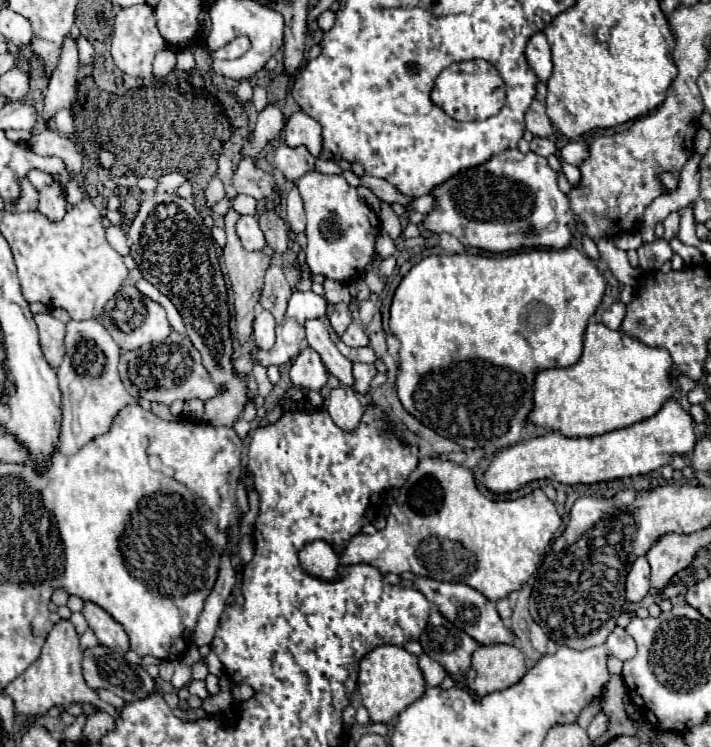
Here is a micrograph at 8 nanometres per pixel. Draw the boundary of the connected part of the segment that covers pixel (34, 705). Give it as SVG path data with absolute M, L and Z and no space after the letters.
M64 619L50 631L48 641L42 649L42 657L36 659L18 679L14 679L14 683L6 685L2 693L14 699L16 715L24 717L40 717L52 707L68 707L72 703L90 703L96 709L112 709L100 699L94 689L86 685L82 675L82 649L78 647L78 635L72 623Z

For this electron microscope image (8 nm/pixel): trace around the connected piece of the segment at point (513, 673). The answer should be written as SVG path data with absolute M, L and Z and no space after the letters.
M480 645L472 655L466 685L474 695L484 697L518 683L524 673L524 653L514 645Z

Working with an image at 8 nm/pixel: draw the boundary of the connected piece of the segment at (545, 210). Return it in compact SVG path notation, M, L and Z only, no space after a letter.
M518 149L494 155L482 167L474 167L454 179L448 179L434 191L436 207L426 215L424 227L436 235L454 235L464 247L482 249L488 253L512 253L518 249L564 249L570 245L572 233L568 223L572 221L572 209L568 197L558 189L556 171L548 167L548 161L536 153L520 153Z

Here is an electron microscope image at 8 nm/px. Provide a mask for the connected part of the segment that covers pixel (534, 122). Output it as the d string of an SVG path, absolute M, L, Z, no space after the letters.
M532 101L528 113L526 113L526 129L534 137L552 137L552 123L546 115L546 105L540 101Z

